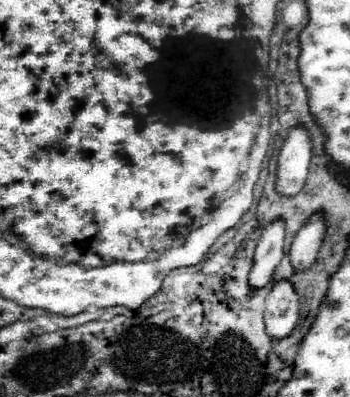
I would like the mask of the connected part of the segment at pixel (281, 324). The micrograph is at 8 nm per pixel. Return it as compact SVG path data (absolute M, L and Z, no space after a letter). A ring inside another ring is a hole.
M275 281L265 301L265 327L275 339L287 337L299 317L299 295L291 281Z

